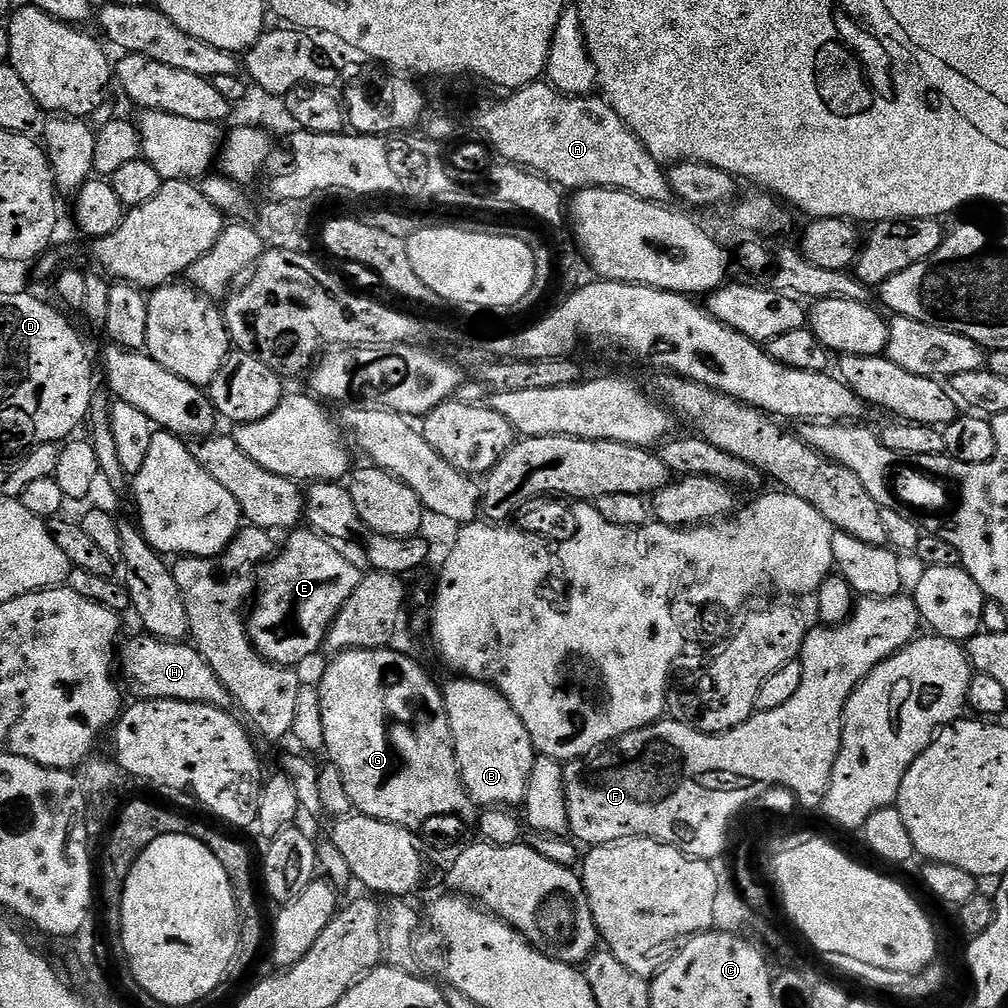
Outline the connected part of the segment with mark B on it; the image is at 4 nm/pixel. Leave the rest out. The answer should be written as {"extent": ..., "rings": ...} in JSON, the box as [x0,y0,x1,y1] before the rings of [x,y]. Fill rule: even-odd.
{"extent":[443,678,537,806],"rings":[[[452,678],[447,685],[443,685],[444,705],[448,711],[448,721],[450,722],[450,730],[452,737],[456,743],[456,761],[460,767],[460,780],[464,783],[464,788],[468,792],[468,796],[472,799],[473,805],[476,806],[520,806],[523,805],[524,795],[528,789],[530,782],[530,770],[534,770],[534,762],[537,758],[537,750],[532,744],[530,734],[526,730],[526,726],[522,726],[522,718],[518,718],[518,714],[514,714],[514,706],[510,706],[510,702],[506,702],[506,698],[502,698],[502,694],[497,688],[492,688],[489,684],[479,684],[476,680],[467,678]]]}

